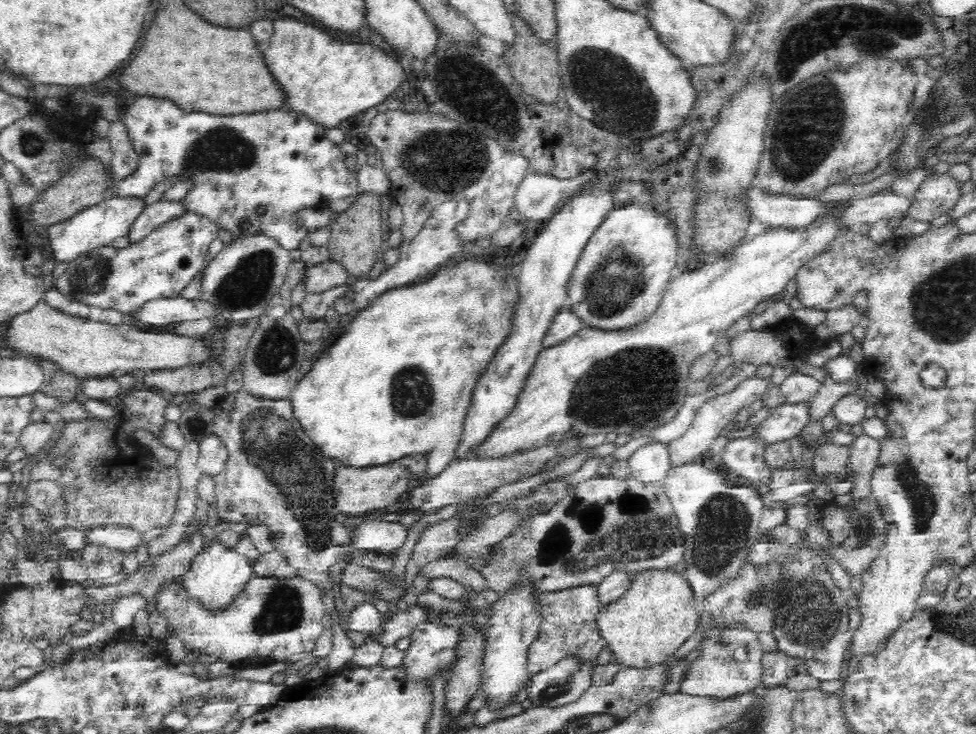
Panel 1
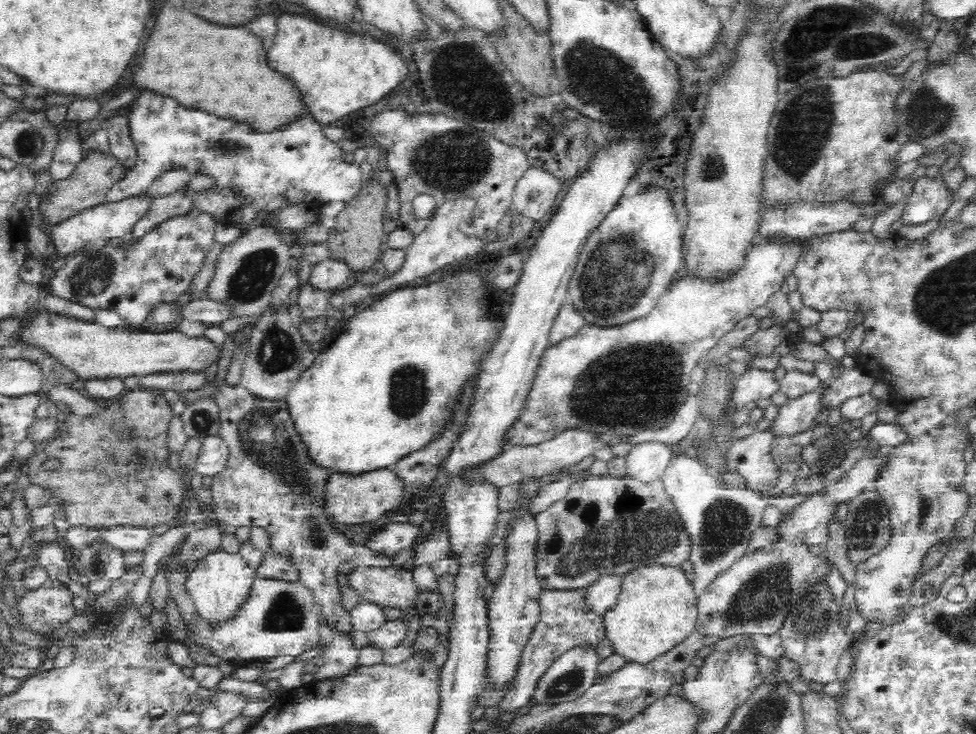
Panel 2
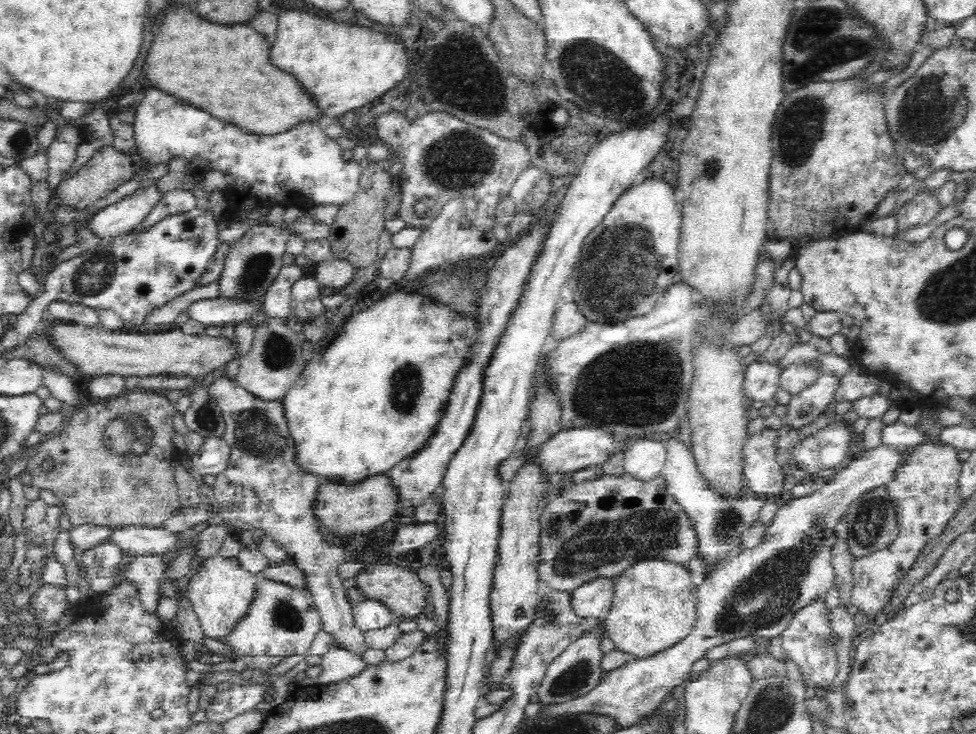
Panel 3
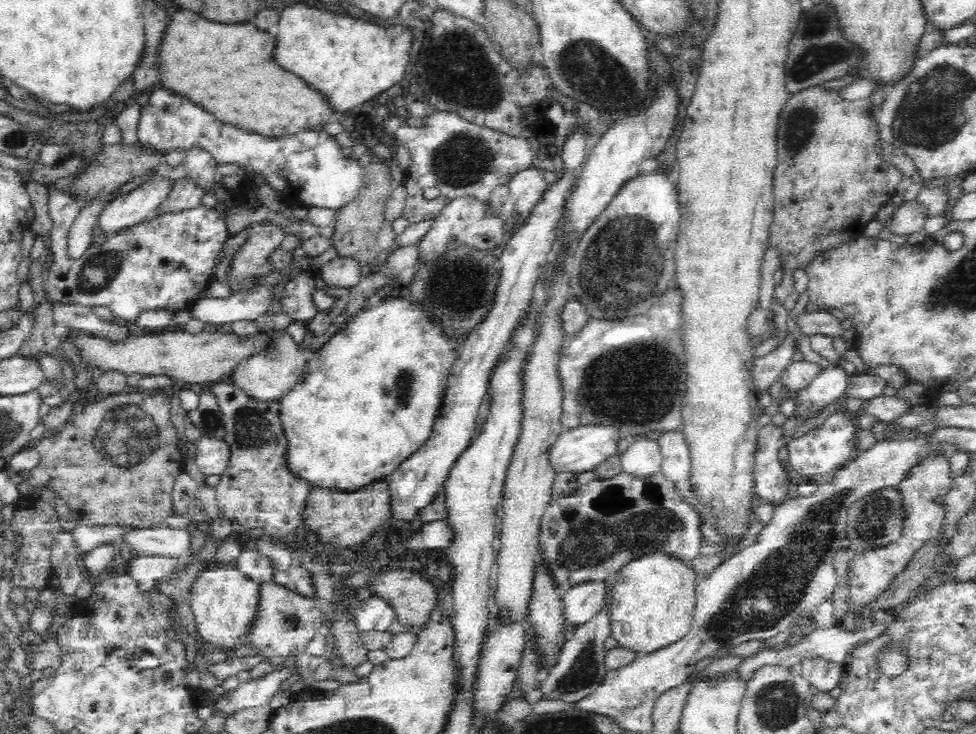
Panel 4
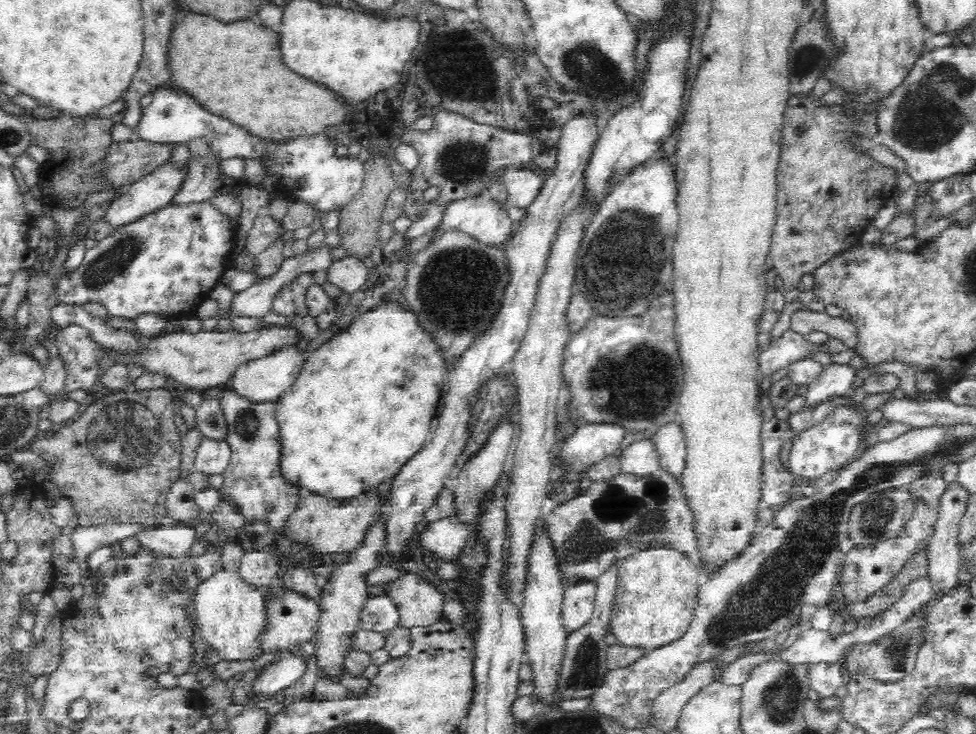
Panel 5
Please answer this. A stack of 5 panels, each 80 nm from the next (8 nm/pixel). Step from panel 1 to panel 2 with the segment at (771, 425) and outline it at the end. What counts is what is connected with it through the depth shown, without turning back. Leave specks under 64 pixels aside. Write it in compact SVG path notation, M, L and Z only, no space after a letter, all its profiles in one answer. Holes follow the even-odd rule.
M821 385L794 400L788 399L786 404L780 406L770 430L775 436L794 436L806 432L823 410L824 394L825 388Z

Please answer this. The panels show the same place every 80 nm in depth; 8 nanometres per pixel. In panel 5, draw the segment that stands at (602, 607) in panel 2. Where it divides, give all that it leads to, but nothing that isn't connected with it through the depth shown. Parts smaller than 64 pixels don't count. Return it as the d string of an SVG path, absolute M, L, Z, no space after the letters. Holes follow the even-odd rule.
M593 581L565 585L559 621L567 636L590 622L593 613L594 589Z

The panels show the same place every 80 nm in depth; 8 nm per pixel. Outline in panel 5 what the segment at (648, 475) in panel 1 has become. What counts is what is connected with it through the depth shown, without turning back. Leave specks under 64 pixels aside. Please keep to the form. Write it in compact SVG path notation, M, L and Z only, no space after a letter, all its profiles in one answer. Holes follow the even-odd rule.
M648 438L634 441L617 456L623 473L641 477L660 469L658 453Z

